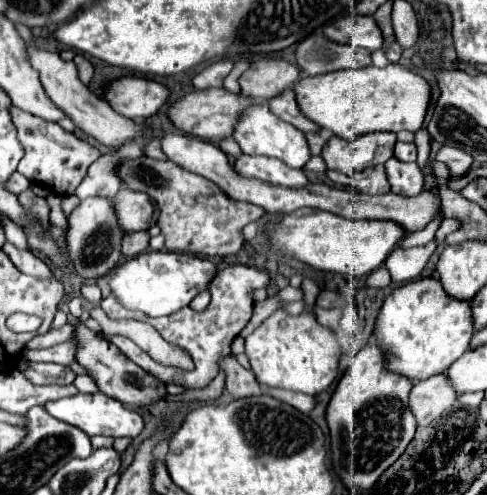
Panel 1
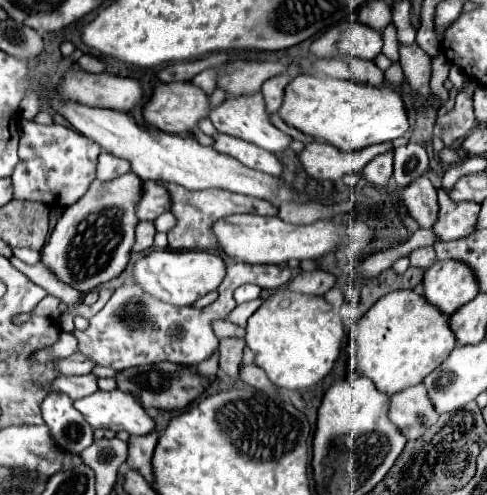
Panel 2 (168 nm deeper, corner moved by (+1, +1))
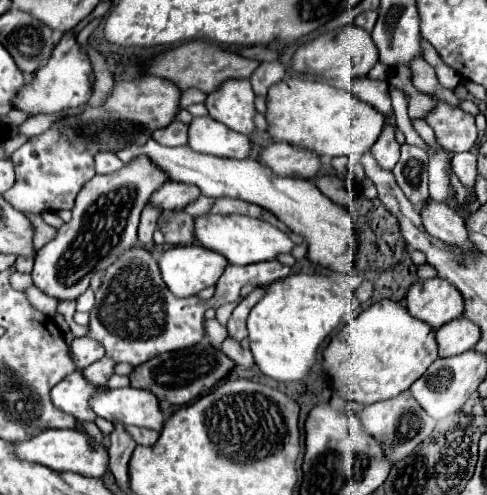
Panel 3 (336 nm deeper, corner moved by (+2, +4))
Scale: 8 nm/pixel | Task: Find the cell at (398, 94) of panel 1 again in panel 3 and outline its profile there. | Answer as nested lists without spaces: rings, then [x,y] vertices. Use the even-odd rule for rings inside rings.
[[[288,76],[268,90],[266,100],[270,136],[274,140],[312,148],[324,158],[348,156],[350,160],[360,160],[360,156],[366,154],[378,140],[386,124],[386,118],[374,106],[358,100],[348,90],[334,88],[324,80]]]

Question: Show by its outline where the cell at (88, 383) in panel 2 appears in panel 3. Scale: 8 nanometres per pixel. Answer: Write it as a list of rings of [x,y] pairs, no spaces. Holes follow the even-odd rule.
[[[106,356],[82,370],[82,376],[94,386],[106,386],[106,382],[112,374],[114,374],[114,360],[106,358]]]

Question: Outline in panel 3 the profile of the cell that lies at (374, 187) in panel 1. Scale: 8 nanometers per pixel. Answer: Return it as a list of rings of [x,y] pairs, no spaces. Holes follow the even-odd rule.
[[[386,122],[384,132],[376,140],[376,144],[370,148],[370,152],[372,152],[372,156],[376,158],[376,162],[382,170],[394,168],[394,164],[398,162],[398,156],[400,156],[400,144],[396,142],[394,126],[390,122]]]

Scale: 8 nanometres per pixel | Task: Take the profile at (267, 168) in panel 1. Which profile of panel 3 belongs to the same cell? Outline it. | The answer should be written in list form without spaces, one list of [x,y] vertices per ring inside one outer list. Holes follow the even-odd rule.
[[[210,116],[194,118],[190,122],[188,134],[190,134],[188,146],[202,154],[246,160],[252,150],[252,142],[248,136],[232,132],[230,128],[212,120]]]

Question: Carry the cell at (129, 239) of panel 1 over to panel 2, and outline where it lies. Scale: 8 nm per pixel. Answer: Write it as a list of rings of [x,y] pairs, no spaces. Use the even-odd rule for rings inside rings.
[[[141,221],[137,225],[137,241],[133,245],[133,251],[141,253],[153,247],[153,237],[155,237],[155,225],[153,221]]]

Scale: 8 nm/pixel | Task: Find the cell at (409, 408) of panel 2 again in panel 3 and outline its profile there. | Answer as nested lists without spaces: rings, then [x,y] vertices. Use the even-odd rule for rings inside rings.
[[[406,390],[406,392],[402,392],[402,394],[394,396],[394,398],[380,400],[380,402],[374,402],[370,406],[364,406],[358,416],[360,416],[364,428],[372,436],[376,436],[376,440],[380,440],[380,444],[384,444],[384,450],[388,452],[392,462],[402,460],[404,456],[408,456],[434,430],[434,420],[414,400],[410,390]]]

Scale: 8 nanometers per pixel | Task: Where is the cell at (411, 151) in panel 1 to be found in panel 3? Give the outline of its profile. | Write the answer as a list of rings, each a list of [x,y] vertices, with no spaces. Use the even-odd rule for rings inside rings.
[[[402,144],[402,154],[394,166],[394,178],[408,200],[420,208],[422,200],[428,200],[428,156],[422,148]]]

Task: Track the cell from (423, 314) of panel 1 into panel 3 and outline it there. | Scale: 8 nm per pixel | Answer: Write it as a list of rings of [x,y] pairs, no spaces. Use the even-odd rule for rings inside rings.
[[[380,300],[370,308],[360,312],[340,334],[336,334],[324,350],[324,370],[332,376],[334,388],[356,404],[372,404],[384,398],[392,398],[410,388],[414,380],[418,380],[424,370],[438,358],[438,342],[436,330],[430,324],[424,324],[410,316],[408,308],[396,300]]]

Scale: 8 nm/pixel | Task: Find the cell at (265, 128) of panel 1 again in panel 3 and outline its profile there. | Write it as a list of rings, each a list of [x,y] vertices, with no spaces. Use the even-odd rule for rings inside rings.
[[[226,80],[216,92],[208,94],[206,106],[216,122],[226,124],[230,130],[252,136],[254,126],[254,90],[250,80]]]

